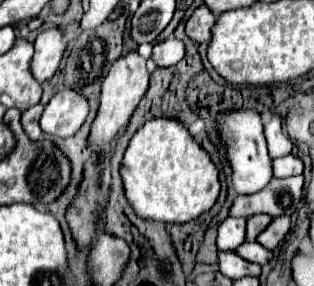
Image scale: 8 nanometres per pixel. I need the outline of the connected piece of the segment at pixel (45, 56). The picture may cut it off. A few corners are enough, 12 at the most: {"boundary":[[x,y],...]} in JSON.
{"boundary":[[58,29],[42,31],[34,43],[30,73],[46,81],[64,53]]}

